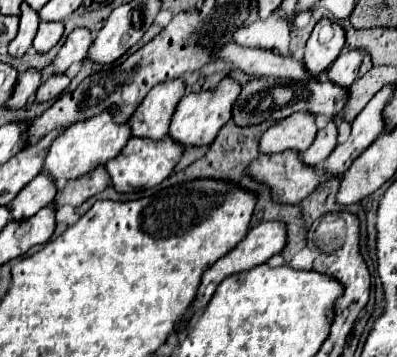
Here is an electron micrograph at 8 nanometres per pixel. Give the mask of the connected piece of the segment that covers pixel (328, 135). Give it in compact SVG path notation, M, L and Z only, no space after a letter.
M330 121L324 129L318 131L314 143L300 155L300 159L304 161L304 165L314 167L314 165L322 163L322 161L334 151L334 147L336 147L336 137L338 137L338 129L336 129L334 121Z

